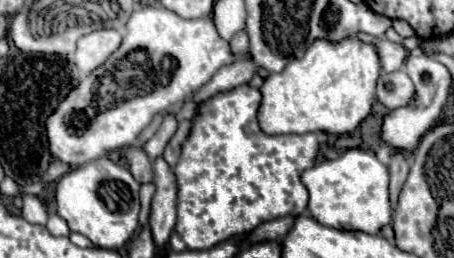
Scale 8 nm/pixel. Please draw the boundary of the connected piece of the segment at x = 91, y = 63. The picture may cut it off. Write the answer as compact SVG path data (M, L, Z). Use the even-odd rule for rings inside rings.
M95 30L77 40L75 64L81 72L89 74L101 66L109 54L113 54L121 44L121 34L117 30Z

